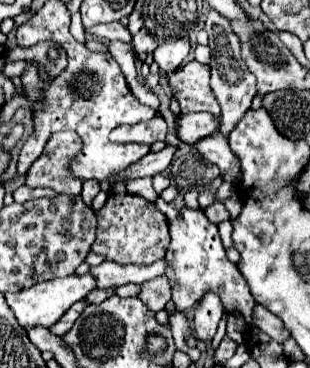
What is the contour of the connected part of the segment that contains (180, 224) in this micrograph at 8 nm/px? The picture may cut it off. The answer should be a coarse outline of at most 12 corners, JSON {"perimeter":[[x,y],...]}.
{"perimeter":[[155,205],[169,221],[165,275],[181,313],[211,289],[251,327],[245,277],[203,209]]}

